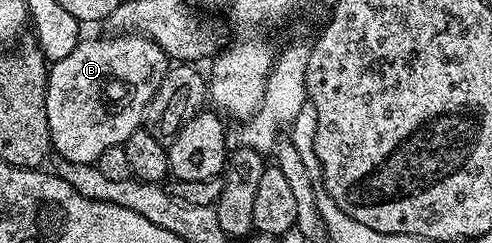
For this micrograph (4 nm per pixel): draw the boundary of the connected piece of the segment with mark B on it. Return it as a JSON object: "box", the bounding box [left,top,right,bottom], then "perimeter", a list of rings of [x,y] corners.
{"box":[46,34,170,165],"perimeter":[[[108,34],[105,40],[81,39],[76,49],[48,69],[46,122],[50,122],[52,152],[70,162],[95,165],[106,150],[123,146],[126,138],[143,125],[146,106],[150,98],[154,98],[154,90],[158,90],[169,67],[170,57],[149,36]]]}

